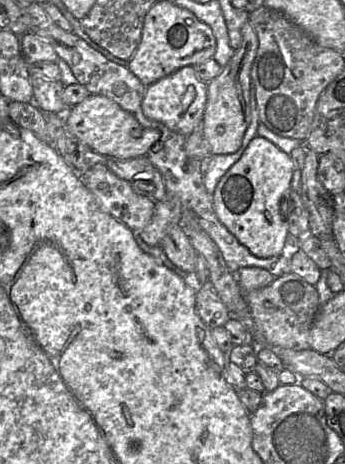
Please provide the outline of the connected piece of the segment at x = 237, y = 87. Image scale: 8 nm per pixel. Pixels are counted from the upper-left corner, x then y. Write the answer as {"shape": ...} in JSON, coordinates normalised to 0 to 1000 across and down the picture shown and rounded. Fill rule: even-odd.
{"shape":[[[713,45],[699,58],[699,99],[646,144],[635,164],[600,179],[600,220],[586,259],[588,293],[609,315],[612,334],[681,330],[701,310],[707,287],[725,265],[722,183],[728,144],[748,106],[739,65]]]}

